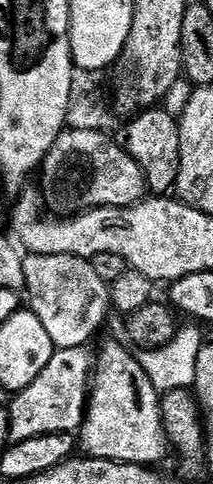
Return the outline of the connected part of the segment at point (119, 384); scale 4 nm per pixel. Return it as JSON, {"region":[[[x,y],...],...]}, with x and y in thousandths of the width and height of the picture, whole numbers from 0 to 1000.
{"region":[[[507,705],[474,717],[469,729],[441,738],[441,769],[423,779],[413,843],[394,857],[394,874],[366,888],[366,919],[418,944],[568,952],[700,965],[746,963],[746,952],[798,936],[798,913],[770,897],[770,860],[751,855],[761,820],[732,808],[690,773],[657,756],[643,731],[596,711],[559,713],[545,705]]]}

